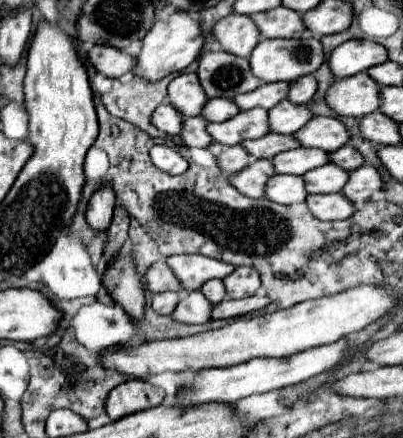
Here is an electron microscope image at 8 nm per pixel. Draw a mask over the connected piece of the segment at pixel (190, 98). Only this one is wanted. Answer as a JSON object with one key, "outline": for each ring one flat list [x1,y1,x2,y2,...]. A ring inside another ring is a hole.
{"outline":[[196,73,178,75,168,85,168,97,170,97,170,103,186,117,188,115,200,115,202,107,208,101,206,93,202,93,202,85,200,85]]}

